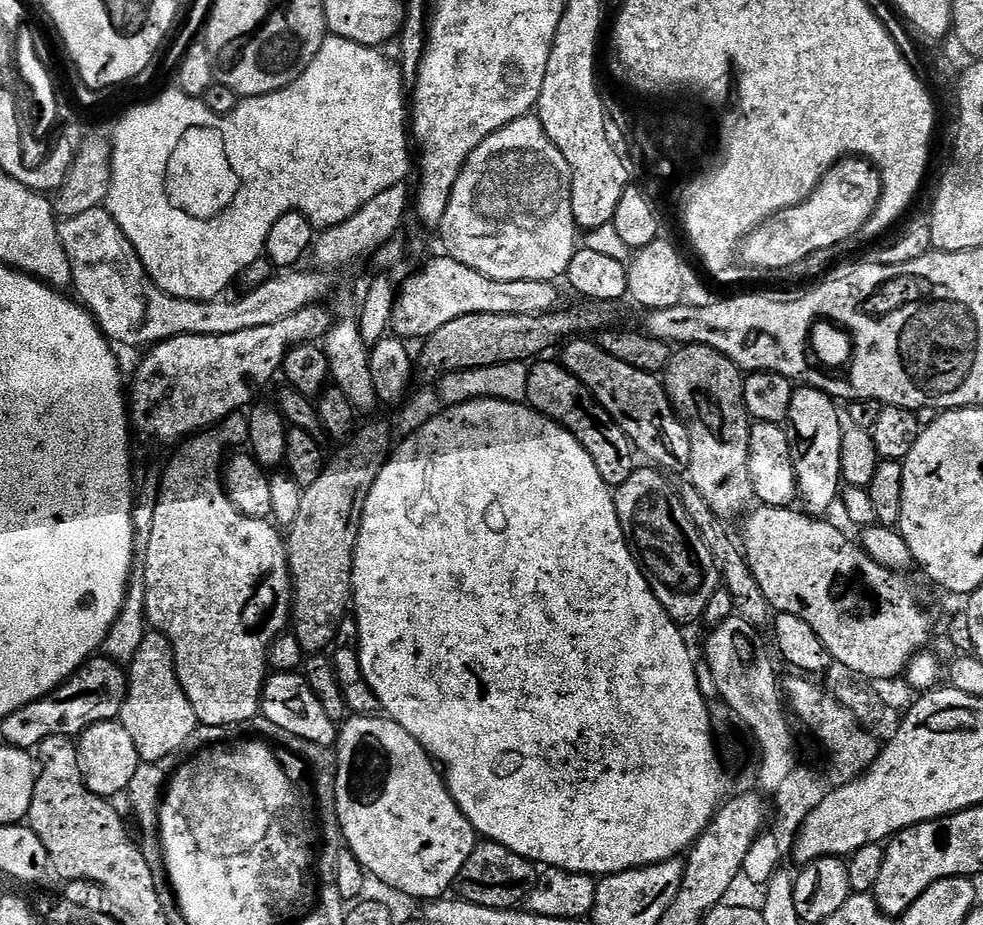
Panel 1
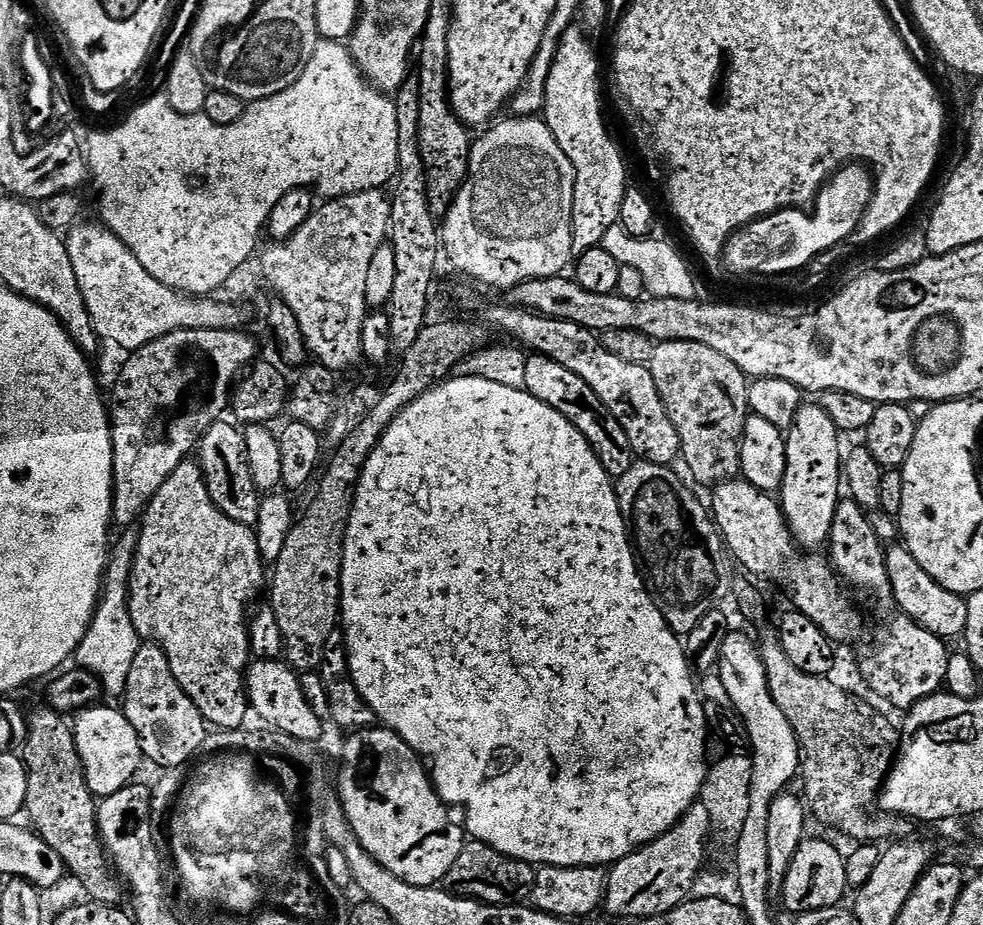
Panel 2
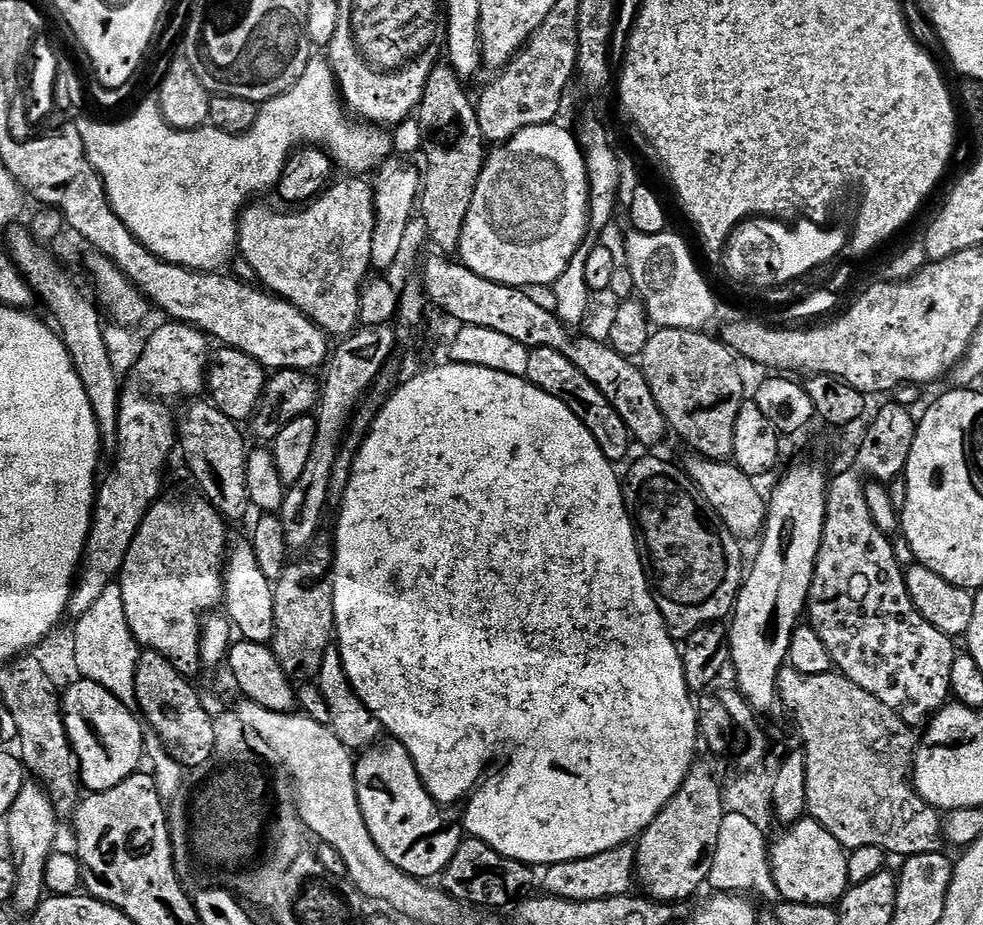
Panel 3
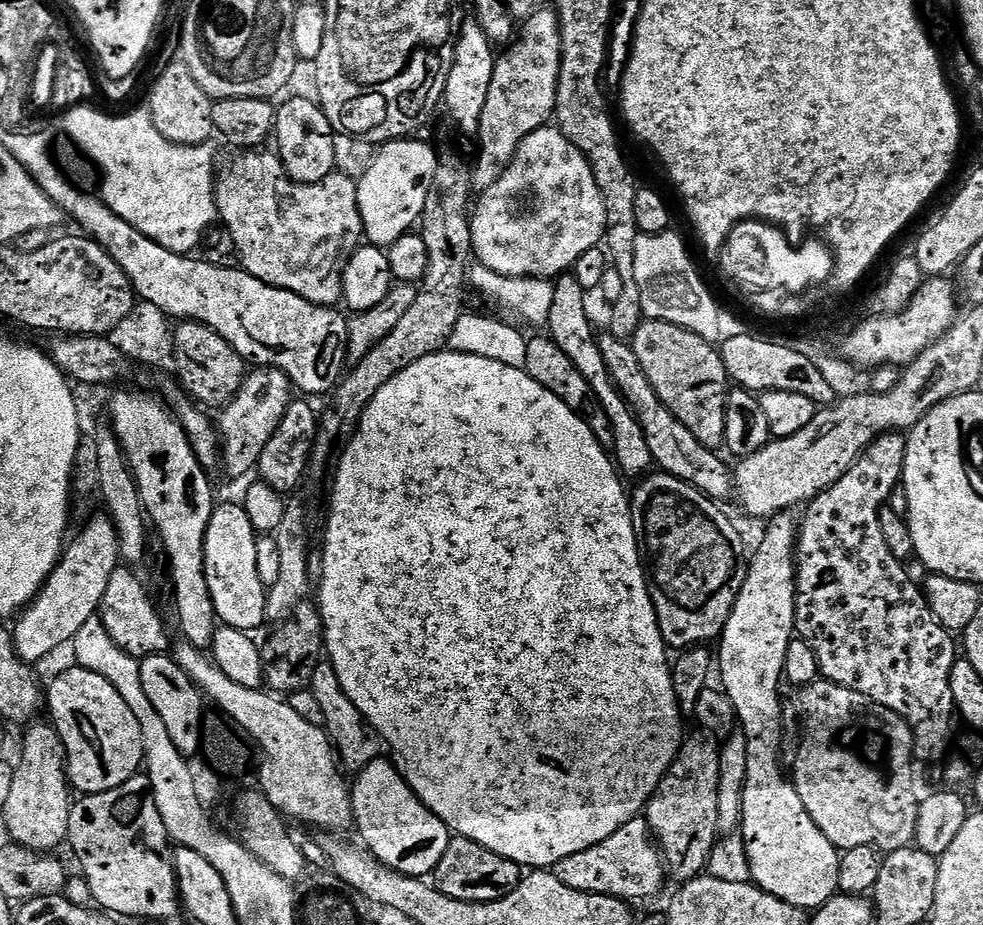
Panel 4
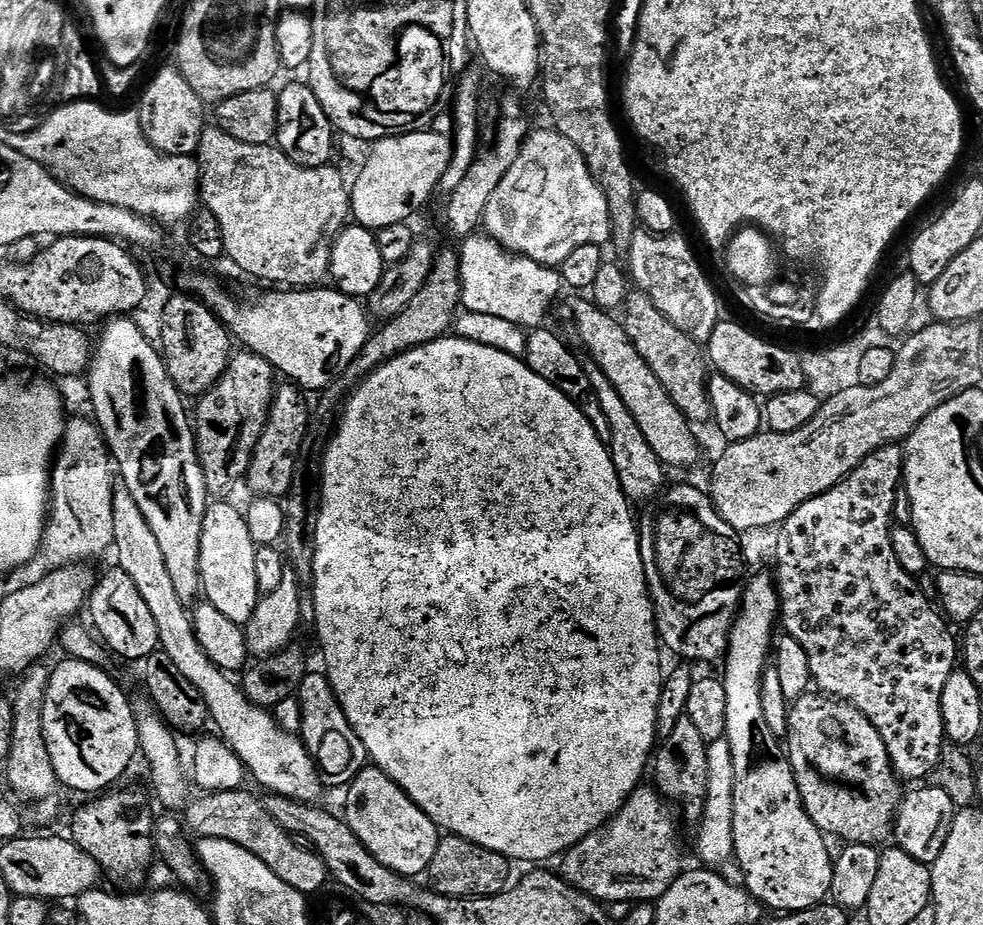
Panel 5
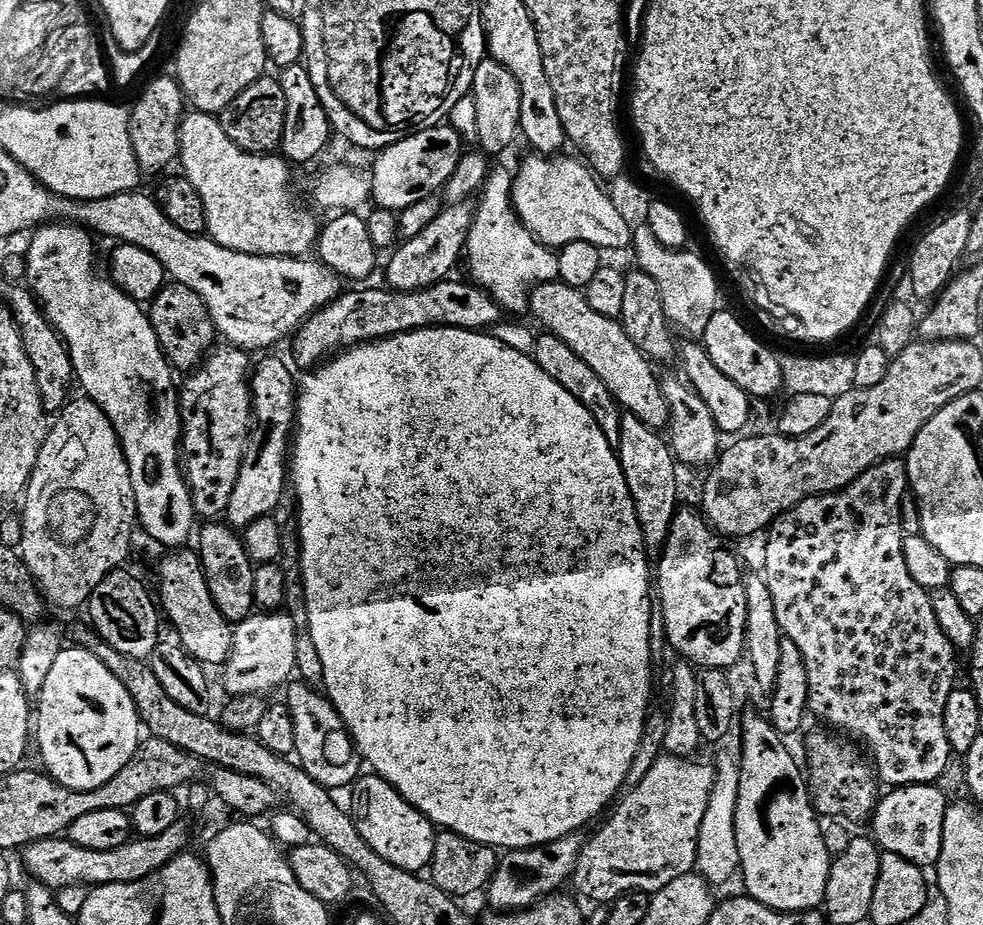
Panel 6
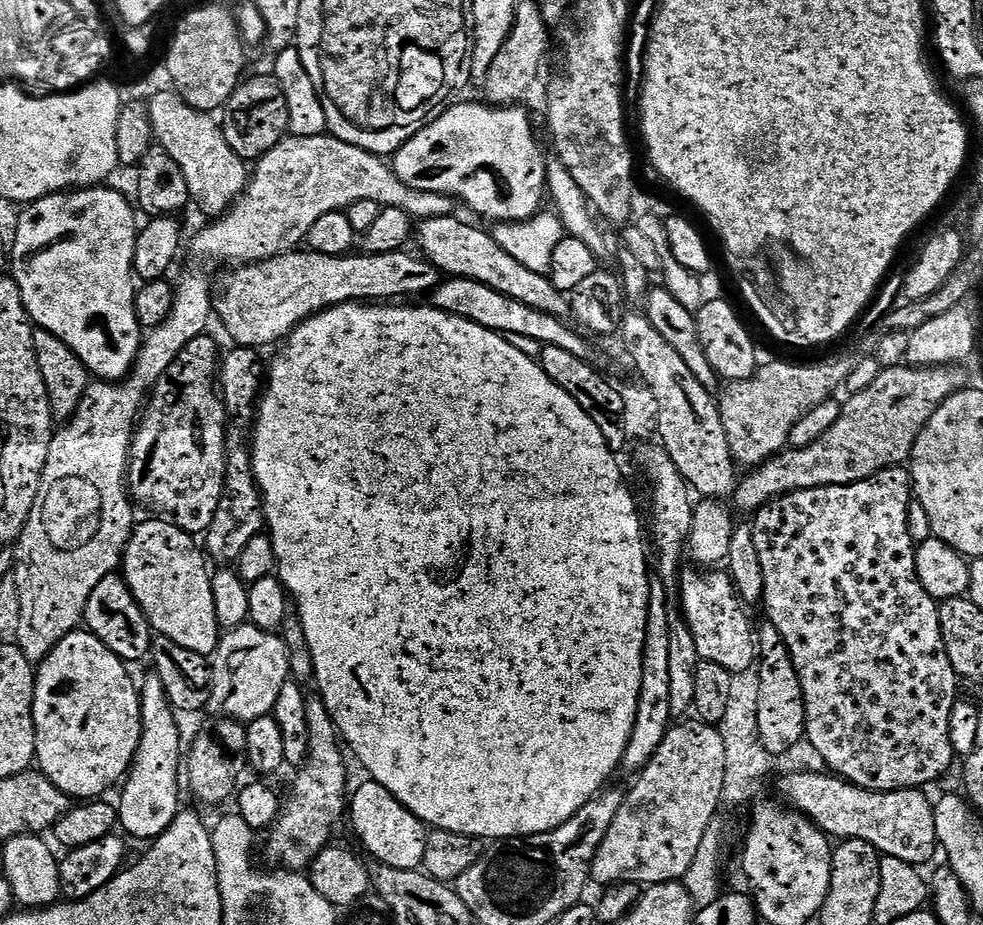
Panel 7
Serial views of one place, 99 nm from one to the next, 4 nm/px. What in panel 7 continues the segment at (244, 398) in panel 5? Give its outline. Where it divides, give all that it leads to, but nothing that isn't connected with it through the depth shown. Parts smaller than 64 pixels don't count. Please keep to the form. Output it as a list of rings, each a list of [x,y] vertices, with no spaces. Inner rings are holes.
[[[205,334],[194,338],[182,350],[182,354],[178,354],[178,358],[174,358],[174,362],[170,362],[170,366],[166,370],[166,374],[157,382],[156,387],[152,389],[147,401],[146,407],[143,409],[142,415],[139,417],[138,423],[134,429],[132,437],[132,447],[128,458],[128,474],[126,483],[129,493],[134,494],[134,500],[137,505],[149,504],[152,508],[157,508],[157,513],[163,514],[170,518],[171,523],[177,524],[183,532],[193,534],[207,533],[210,522],[214,522],[214,514],[218,514],[220,503],[224,497],[224,483],[226,482],[226,462],[228,455],[226,454],[226,434],[228,433],[228,415],[224,413],[224,401],[221,393],[218,391],[218,373],[220,370],[220,362],[222,359],[222,348],[216,345],[216,340],[212,334]]]

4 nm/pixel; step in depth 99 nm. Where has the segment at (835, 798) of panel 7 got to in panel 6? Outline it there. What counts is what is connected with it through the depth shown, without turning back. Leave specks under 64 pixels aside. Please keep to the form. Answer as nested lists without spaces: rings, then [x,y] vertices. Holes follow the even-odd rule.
[[[909,784],[906,787],[895,788],[883,795],[877,803],[870,820],[874,828],[873,839],[884,852],[896,853],[908,862],[914,862],[923,868],[935,867],[941,858],[942,834],[945,832],[945,812],[948,809],[949,799],[939,789],[939,785]]]

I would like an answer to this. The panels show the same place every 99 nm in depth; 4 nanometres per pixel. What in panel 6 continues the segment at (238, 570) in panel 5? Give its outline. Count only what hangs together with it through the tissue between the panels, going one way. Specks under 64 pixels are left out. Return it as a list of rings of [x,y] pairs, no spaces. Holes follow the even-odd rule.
[[[208,522],[199,529],[199,532],[198,555],[204,568],[207,585],[210,586],[211,597],[214,598],[215,605],[228,623],[240,623],[253,613],[255,607],[253,602],[255,567],[244,550],[243,541],[227,525]]]

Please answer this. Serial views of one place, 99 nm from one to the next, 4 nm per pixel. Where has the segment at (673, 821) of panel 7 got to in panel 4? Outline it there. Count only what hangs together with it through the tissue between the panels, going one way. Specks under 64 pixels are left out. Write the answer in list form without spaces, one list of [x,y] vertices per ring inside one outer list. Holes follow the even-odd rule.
[[[637,818],[626,822],[626,826],[610,834],[610,838],[598,842],[598,846],[570,854],[570,858],[562,858],[554,871],[558,882],[570,886],[570,890],[637,902],[636,900],[650,899],[663,886],[664,876],[666,880],[666,861],[648,827],[647,819]]]

